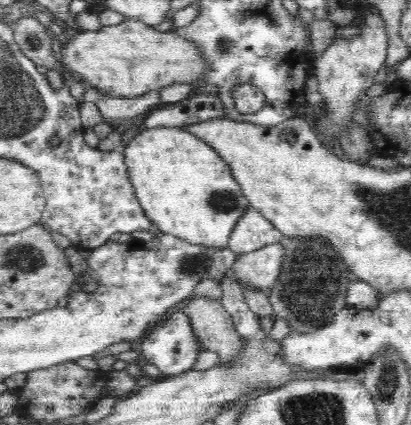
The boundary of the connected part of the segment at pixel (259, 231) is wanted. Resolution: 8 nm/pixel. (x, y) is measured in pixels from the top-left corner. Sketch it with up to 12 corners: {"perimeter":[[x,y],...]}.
{"perimeter":[[250,206],[228,248],[244,255],[282,241],[282,232]]}

